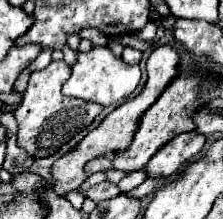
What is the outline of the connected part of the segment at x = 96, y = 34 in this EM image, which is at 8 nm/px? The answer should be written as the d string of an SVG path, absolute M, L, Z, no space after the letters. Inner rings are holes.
M86 28L83 29L79 35L83 39L88 39L96 46L105 46L108 44L108 37L105 36L101 31L95 28Z

